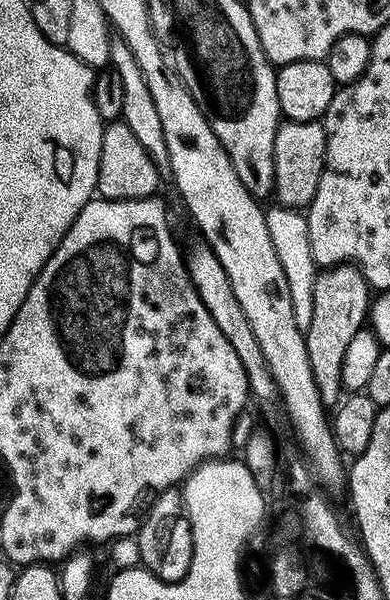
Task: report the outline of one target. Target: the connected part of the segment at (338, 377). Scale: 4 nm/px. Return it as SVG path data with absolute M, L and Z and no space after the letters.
M353 264L326 268L315 277L312 292L312 324L304 327L308 364L312 364L312 376L320 388L322 401L334 404L343 397L342 369L344 352L352 344L352 336L364 328L372 301L372 291L362 271Z

